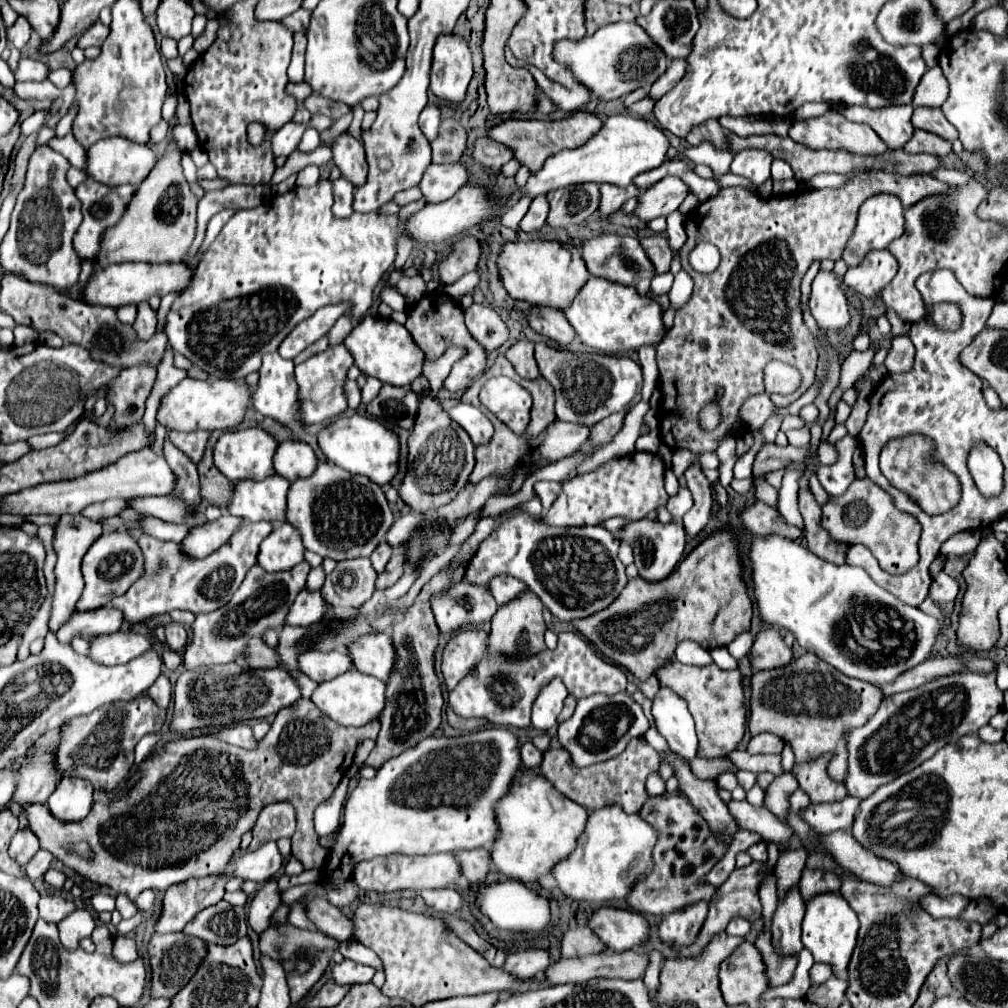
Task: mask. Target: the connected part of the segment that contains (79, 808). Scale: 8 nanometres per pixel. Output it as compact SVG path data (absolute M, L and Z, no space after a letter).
M63 775L55 793L51 793L47 807L59 821L81 821L93 805L93 785L79 777Z

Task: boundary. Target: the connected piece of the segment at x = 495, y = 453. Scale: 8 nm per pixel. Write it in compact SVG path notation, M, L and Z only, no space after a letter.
M491 415L491 421L493 421L493 427L495 427L495 435L493 435L489 445L475 449L477 465L471 473L469 483L477 483L483 477L493 475L493 473L507 473L517 463L521 453L525 451L525 445L523 445L525 441L521 437L517 437L497 417Z

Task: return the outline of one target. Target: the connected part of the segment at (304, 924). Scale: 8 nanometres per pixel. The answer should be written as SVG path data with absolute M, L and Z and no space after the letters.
M299 903L291 905L291 911L289 911L289 923L295 925L295 927L301 927L301 929L307 929L307 931L315 931L315 925L311 925L311 921L305 917L305 911L301 909Z

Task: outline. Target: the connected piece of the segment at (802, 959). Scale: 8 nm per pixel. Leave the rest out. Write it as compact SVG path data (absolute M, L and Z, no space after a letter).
M801 949L799 953L799 963L795 969L795 977L789 983L779 987L769 988L763 995L763 999L769 1000L777 997L799 999L803 998L809 987L811 987L811 979L809 979L809 969L813 965L813 957L808 949Z

